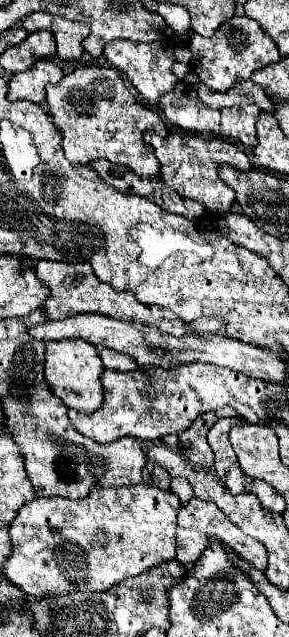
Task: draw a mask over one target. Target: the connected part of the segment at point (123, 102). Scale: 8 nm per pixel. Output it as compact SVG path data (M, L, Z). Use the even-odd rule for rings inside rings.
M88 62L80 68L74 68L68 72L60 84L46 88L46 102L50 106L50 116L54 118L54 124L64 134L64 154L72 164L90 164L94 160L108 160L114 164L130 166L140 176L158 176L158 158L146 148L142 134L146 130L156 132L158 136L166 136L168 128L158 112L144 106L138 98L134 98L128 90L128 86L122 80L122 74L116 68L100 66L96 62Z

